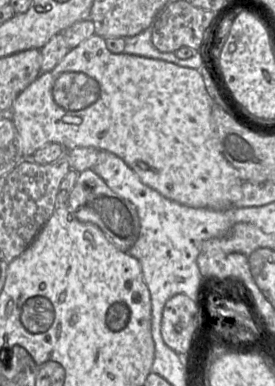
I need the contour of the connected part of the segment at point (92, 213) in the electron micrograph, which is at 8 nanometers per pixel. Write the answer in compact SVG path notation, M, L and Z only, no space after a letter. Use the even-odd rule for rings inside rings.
M92 169L79 173L67 207L79 221L98 226L106 237L120 250L128 252L140 234L140 220L135 205L112 191Z

